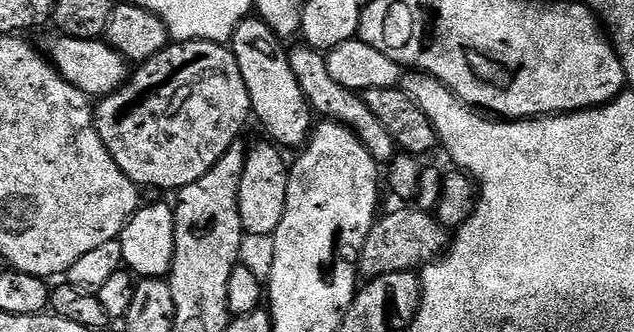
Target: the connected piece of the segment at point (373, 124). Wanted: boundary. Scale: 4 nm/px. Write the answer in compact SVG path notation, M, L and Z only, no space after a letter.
M298 43L294 49L288 50L291 71L295 71L295 79L303 91L303 95L309 101L309 107L318 118L336 121L338 125L345 125L353 133L356 133L358 139L365 144L367 151L378 163L388 163L398 156L399 150L396 143L387 135L387 127L371 115L364 98L360 92L343 87L343 83L335 83L331 79L331 71L327 71L325 62L326 54L320 49L313 49L304 43Z

